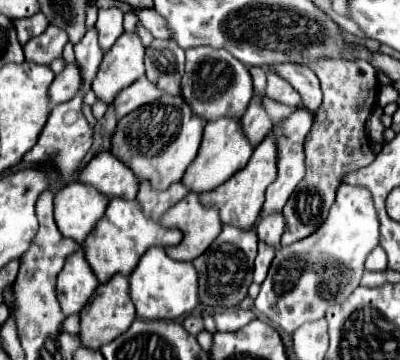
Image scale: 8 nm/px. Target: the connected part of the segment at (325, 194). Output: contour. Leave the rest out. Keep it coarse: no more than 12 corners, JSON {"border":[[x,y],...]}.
{"border":[[309,63],[323,103],[307,173],[283,207],[281,245],[313,235],[339,179],[375,159],[371,63]]}

